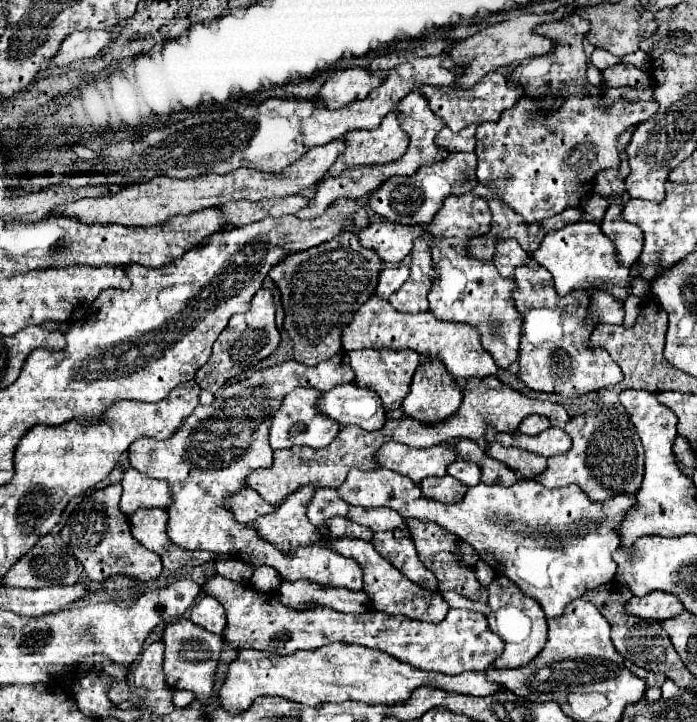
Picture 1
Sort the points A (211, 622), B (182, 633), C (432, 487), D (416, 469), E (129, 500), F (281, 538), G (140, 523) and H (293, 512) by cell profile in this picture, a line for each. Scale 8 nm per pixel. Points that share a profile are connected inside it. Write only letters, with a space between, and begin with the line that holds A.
A
B
C
D
E
F H
G

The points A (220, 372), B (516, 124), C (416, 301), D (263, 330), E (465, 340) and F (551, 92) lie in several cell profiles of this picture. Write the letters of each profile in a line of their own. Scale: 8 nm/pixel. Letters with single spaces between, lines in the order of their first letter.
A D
B F
C
E

